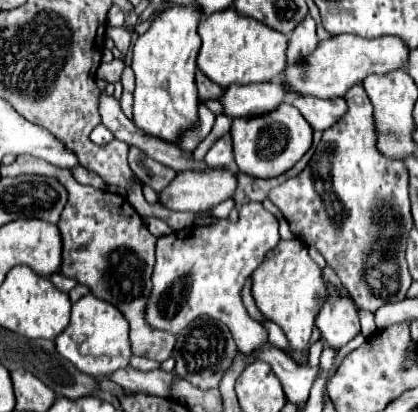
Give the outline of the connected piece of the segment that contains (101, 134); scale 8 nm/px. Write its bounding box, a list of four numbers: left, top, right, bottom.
[91,125,113,145]

